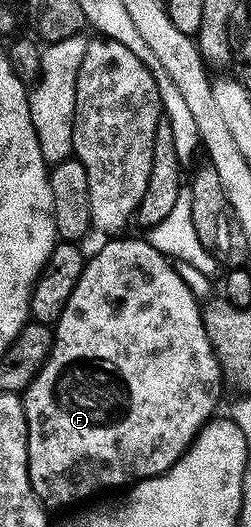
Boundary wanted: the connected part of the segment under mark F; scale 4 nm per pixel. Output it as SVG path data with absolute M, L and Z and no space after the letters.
M111 238L107 245L96 254L95 257L88 259L81 270L81 278L77 278L77 286L73 286L73 294L69 294L69 302L65 302L65 310L61 310L58 320L53 325L53 343L51 352L47 356L47 361L41 366L41 370L33 378L33 382L22 393L23 409L25 410L25 418L27 419L27 465L29 466L29 482L35 495L38 496L40 502L48 509L63 508L66 504L75 504L78 500L83 500L86 496L91 496L94 492L99 492L102 488L119 488L130 486L136 480L145 480L149 476L159 476L163 472L167 472L174 466L177 461L183 457L191 441L195 439L195 435L199 429L216 415L215 407L219 404L219 395L225 389L225 381L223 378L223 371L219 369L219 359L215 357L213 346L209 342L209 334L203 325L203 313L201 311L200 303L191 287L183 281L180 269L167 256L157 251L154 246L148 243L146 239L141 240L119 240L123 238Z

